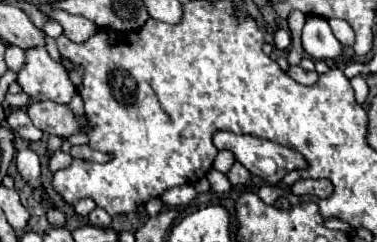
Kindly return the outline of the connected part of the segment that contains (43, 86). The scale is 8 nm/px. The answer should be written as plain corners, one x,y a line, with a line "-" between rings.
45,48
25,52
25,68
17,76
17,84
31,100
51,100
69,104
73,84
61,62
55,62

